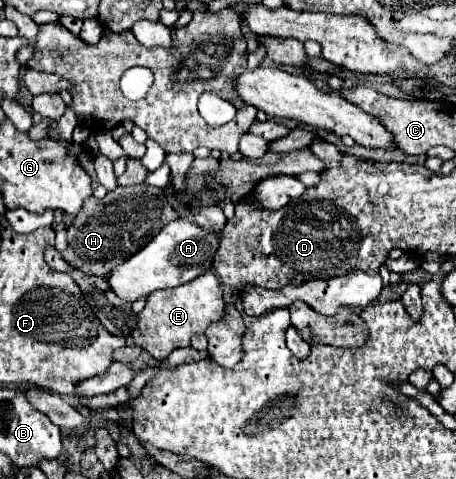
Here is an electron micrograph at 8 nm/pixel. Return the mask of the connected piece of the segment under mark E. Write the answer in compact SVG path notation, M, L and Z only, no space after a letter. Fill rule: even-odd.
M210 269L206 275L196 277L186 285L150 293L146 307L140 313L138 327L132 331L134 343L146 349L154 359L166 359L174 349L188 347L194 335L204 333L206 327L210 323L220 321L222 315L224 315L222 287L214 269Z

